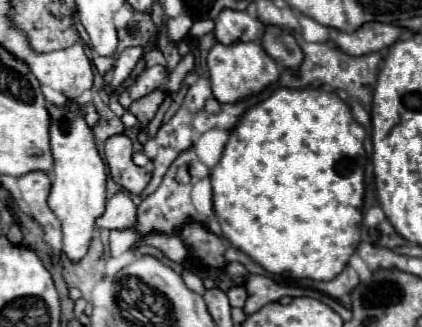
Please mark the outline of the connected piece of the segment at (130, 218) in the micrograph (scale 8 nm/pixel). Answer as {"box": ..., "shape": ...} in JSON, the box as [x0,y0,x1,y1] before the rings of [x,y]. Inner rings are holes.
{"box":[96,191,136,229],"shape":[[[118,191],[116,195],[112,195],[108,199],[106,211],[96,221],[96,227],[98,229],[102,229],[102,227],[124,229],[124,227],[132,227],[134,223],[136,223],[136,205],[124,191]]]}

